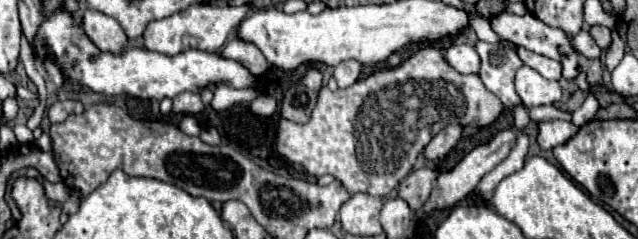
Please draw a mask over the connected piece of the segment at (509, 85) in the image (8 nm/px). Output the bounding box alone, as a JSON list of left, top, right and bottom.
[476,40,524,110]

